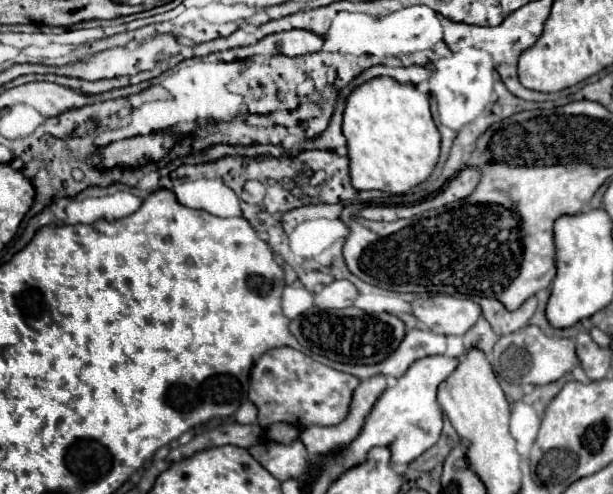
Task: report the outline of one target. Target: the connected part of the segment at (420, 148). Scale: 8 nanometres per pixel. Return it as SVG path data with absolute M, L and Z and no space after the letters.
M375 77L375 79L365 81L357 89L353 89L351 95L345 99L341 129L347 139L351 185L357 191L379 189L385 193L401 195L413 189L415 185L423 183L437 165L441 137L431 117L429 97L419 93L415 85L403 85L391 77Z

